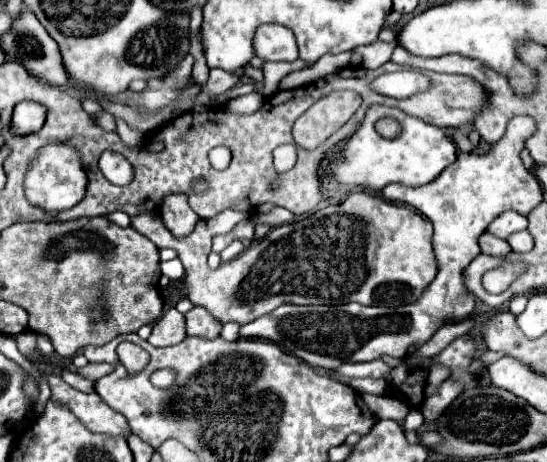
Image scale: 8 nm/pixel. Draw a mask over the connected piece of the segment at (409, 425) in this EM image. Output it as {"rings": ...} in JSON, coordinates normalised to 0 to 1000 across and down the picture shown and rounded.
{"rings":[[[753,881],[750,894],[746,894],[746,903],[742,903],[742,911],[739,911],[739,933],[764,933],[771,916],[775,916],[775,903],[771,903],[768,885]]]}

